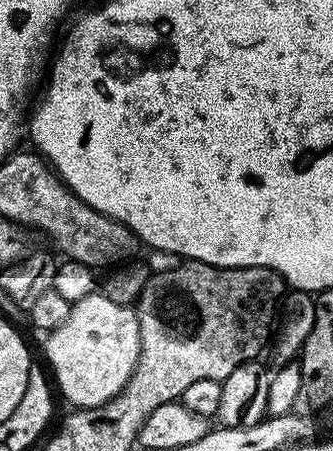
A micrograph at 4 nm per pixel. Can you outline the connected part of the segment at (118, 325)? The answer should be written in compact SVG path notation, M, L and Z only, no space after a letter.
M102 292L74 303L69 320L50 331L46 338L46 365L49 370L51 365L54 385L75 408L100 406L116 398L133 376L141 352L138 313L131 306L109 300Z

